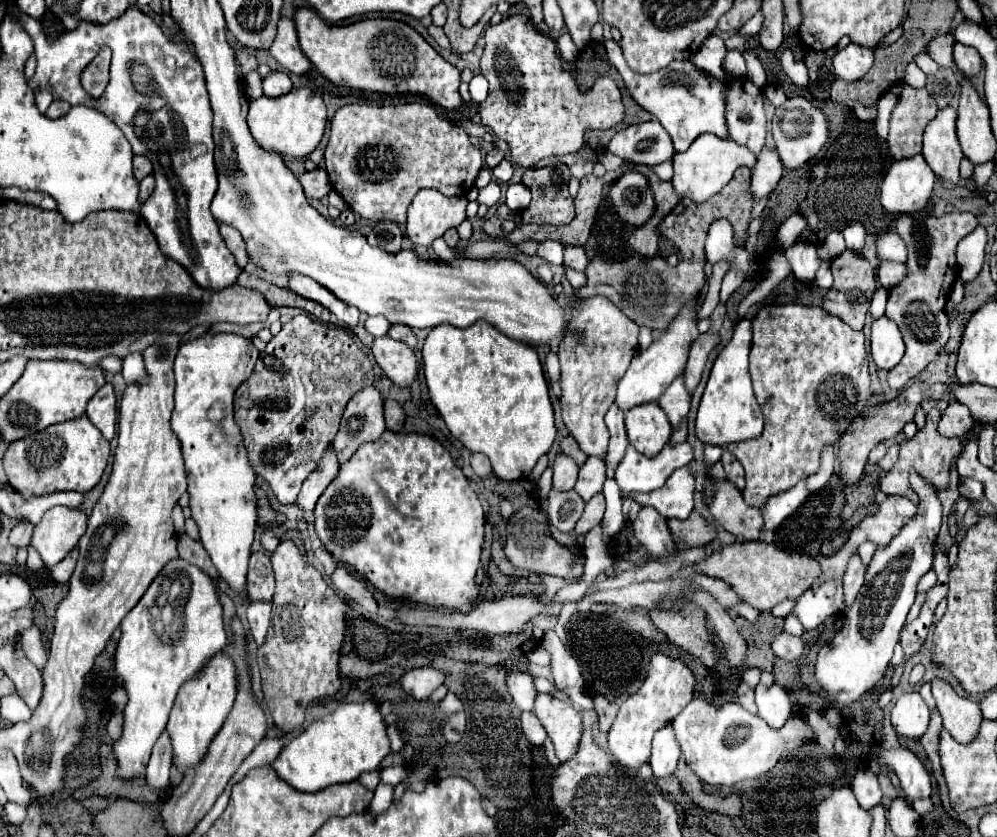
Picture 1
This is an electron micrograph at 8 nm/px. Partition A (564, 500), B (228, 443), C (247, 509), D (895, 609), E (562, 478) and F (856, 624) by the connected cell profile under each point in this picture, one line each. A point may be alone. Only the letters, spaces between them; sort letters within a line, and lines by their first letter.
A
B C
D F
E

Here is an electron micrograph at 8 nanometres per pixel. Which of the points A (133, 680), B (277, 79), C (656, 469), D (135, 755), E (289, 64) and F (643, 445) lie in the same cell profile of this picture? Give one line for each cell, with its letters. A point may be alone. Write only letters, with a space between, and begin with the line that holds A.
A D
B
C
E
F

